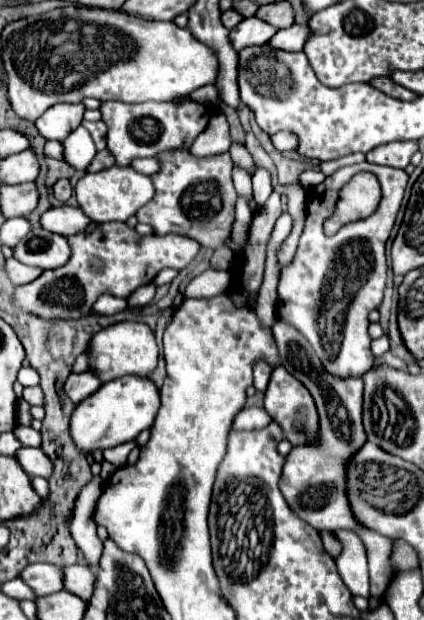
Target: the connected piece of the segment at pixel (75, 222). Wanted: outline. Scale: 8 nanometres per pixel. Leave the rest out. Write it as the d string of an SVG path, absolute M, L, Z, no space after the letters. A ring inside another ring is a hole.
M62 205L62 207L54 207L48 209L42 219L40 219L42 227L48 231L54 231L58 235L70 237L70 235L78 235L82 231L86 231L86 227L92 223L90 217L80 211L80 207L70 207L70 205Z

